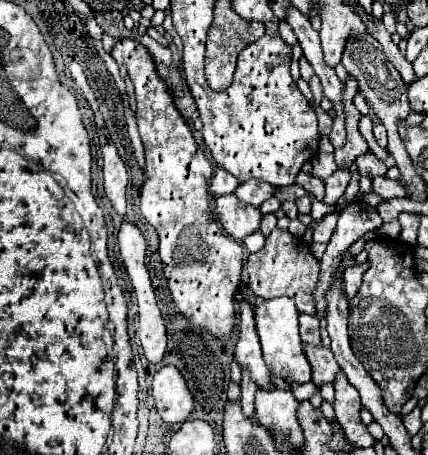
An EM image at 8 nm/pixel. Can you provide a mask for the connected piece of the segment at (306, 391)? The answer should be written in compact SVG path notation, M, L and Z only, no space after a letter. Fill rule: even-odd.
M287 382L289 388L291 388L291 394L301 402L301 400L309 400L315 392L317 392L317 386L313 382L307 382L307 384L293 384L293 382Z

